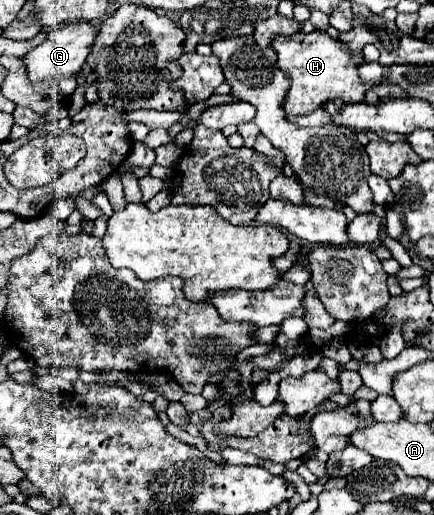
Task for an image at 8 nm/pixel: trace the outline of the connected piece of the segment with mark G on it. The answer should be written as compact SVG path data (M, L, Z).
M87 21L67 23L59 29L49 31L47 39L23 57L29 81L37 83L37 81L45 81L45 79L61 79L61 77L77 75L81 71L89 51L91 51L91 45L93 45L95 37L97 37L97 29Z

